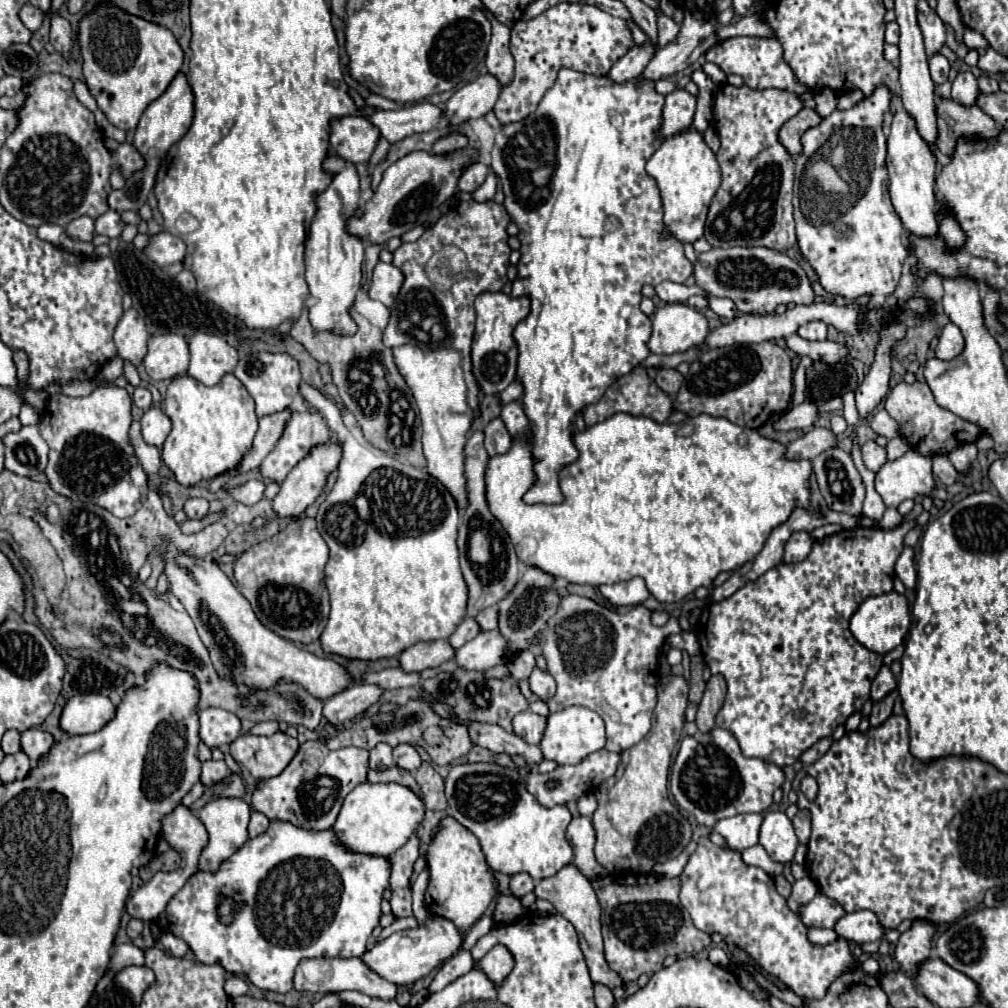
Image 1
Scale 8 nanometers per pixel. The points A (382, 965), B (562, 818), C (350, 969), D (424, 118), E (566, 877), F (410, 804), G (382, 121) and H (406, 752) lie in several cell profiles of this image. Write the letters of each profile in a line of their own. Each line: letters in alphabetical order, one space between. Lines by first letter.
A
B
C
D G
E
F
H

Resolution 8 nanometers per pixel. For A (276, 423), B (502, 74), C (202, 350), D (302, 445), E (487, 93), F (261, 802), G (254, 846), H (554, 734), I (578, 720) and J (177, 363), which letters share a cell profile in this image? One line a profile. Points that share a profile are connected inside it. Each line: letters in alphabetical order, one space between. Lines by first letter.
A
B
C
D
E
F
G
H I
J

